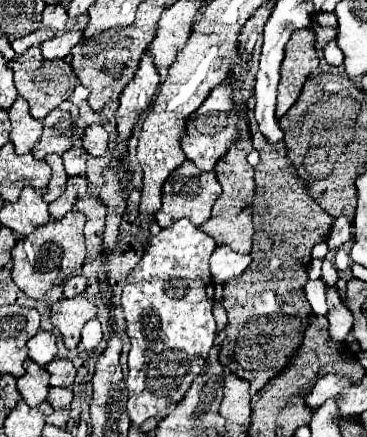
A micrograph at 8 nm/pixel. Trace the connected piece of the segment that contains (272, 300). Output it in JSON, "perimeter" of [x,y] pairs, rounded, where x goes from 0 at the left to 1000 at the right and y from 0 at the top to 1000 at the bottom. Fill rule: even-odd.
{"perimeter":[[[676,261],[676,270],[692,343],[708,348],[708,371],[692,380],[692,600],[643,641],[610,650],[605,700],[621,714],[621,746],[616,778],[605,783],[599,801],[599,828],[638,860],[676,870],[681,902],[692,906],[708,888],[725,883],[730,870],[779,842],[823,783],[850,705],[834,686],[834,714],[807,714],[812,705],[796,709],[796,696],[785,696],[779,682],[834,682],[828,650],[839,645],[834,613],[845,604],[845,572],[856,558],[894,545],[910,499],[877,485],[877,476],[834,444],[834,421],[801,398],[807,389],[785,371],[774,325],[730,330],[725,316],[703,307],[692,265]],[[741,586],[768,600],[768,609],[752,618],[730,618]]]}

